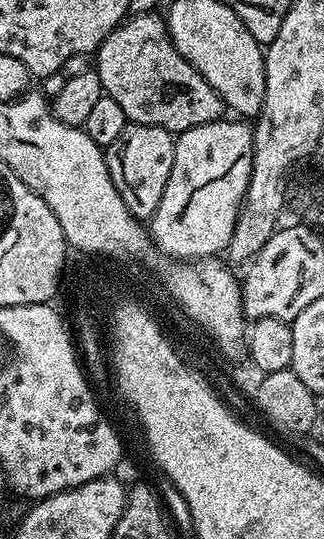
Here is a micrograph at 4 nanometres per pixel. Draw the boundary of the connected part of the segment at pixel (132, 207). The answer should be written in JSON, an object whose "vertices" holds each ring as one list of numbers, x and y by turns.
{"vertices":[[126,124,123,135,115,139,105,149,105,162,109,168,111,179,131,215,148,219,155,215,155,207,159,207,159,199,163,199,163,190,167,187,167,179,171,179,171,163,175,159,175,137,163,127,150,125]]}

